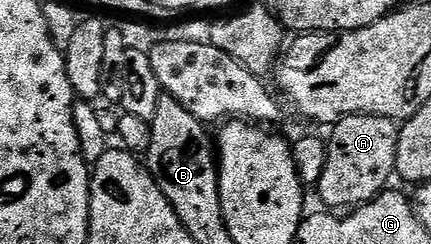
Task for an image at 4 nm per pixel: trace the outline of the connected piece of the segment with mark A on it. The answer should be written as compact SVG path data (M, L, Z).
M355 115L343 117L330 130L327 162L317 192L331 211L351 211L365 206L388 188L396 176L395 160L400 126L387 117Z

